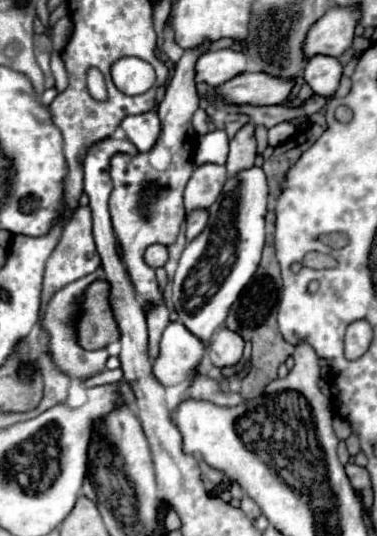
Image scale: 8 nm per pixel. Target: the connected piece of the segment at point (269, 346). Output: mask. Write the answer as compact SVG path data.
M272 188L272 198L270 198L270 210L266 214L266 244L264 244L264 254L262 254L262 262L254 274L254 278L250 280L250 284L242 290L240 298L232 304L230 314L226 318L226 328L238 332L246 342L252 344L252 372L242 380L242 400L250 400L254 396L258 396L258 392L262 392L262 388L266 384L270 384L272 380L278 378L278 366L286 362L286 358L294 352L294 346L290 346L280 330L278 330L278 322L276 322L276 312L278 312L278 302L280 302L280 292L282 292L282 278L280 278L280 266L274 254L274 188Z

